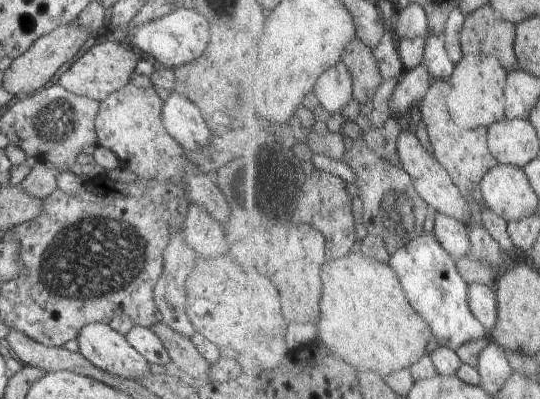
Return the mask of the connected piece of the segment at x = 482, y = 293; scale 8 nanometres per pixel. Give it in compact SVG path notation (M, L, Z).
M473 284L470 299L473 312L490 331L495 330L500 321L500 296L496 286Z

